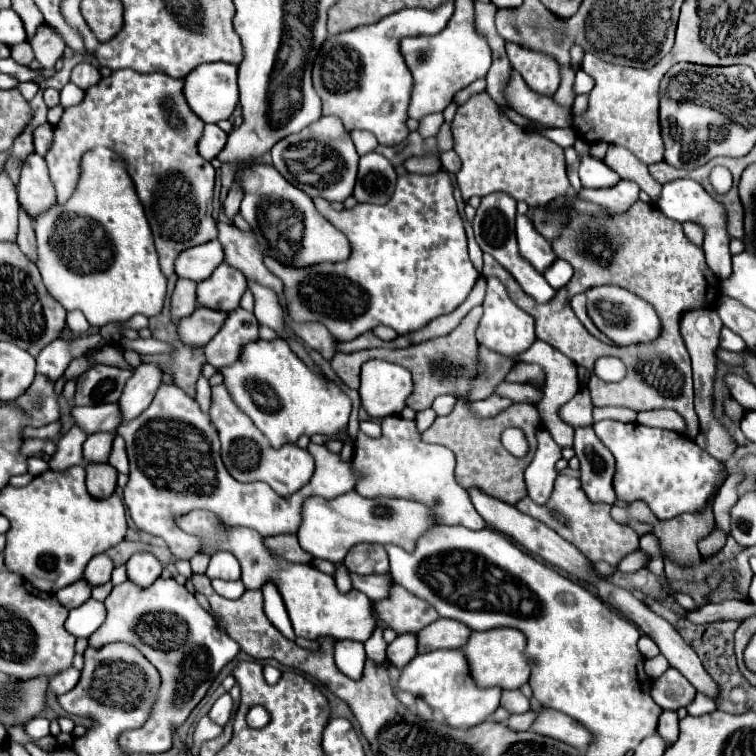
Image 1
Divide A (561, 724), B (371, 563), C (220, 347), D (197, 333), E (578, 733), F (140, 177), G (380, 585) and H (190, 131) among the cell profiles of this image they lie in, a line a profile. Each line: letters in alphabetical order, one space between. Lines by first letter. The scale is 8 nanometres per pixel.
A E
B
C
D
F H
G

